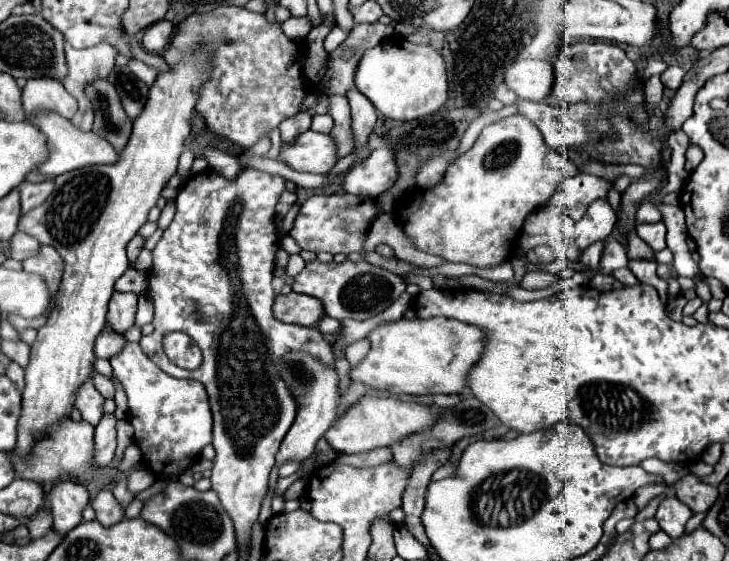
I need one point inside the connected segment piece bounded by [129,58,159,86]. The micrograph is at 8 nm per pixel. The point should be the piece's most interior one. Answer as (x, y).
(146, 73)

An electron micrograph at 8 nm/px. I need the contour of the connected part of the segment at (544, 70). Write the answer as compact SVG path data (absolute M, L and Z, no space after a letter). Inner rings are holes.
M519 60L505 70L503 82L521 100L539 102L551 92L551 64L547 60Z

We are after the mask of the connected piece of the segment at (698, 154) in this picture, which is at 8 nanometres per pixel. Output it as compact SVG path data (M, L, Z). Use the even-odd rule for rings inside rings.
M690 143L689 148L686 152L686 169L691 172L693 171L703 159L703 151L697 145Z

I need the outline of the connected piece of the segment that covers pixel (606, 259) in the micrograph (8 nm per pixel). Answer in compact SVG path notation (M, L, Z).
M613 238L607 239L599 266L599 273L609 275L616 269L626 267L628 262L625 247Z

